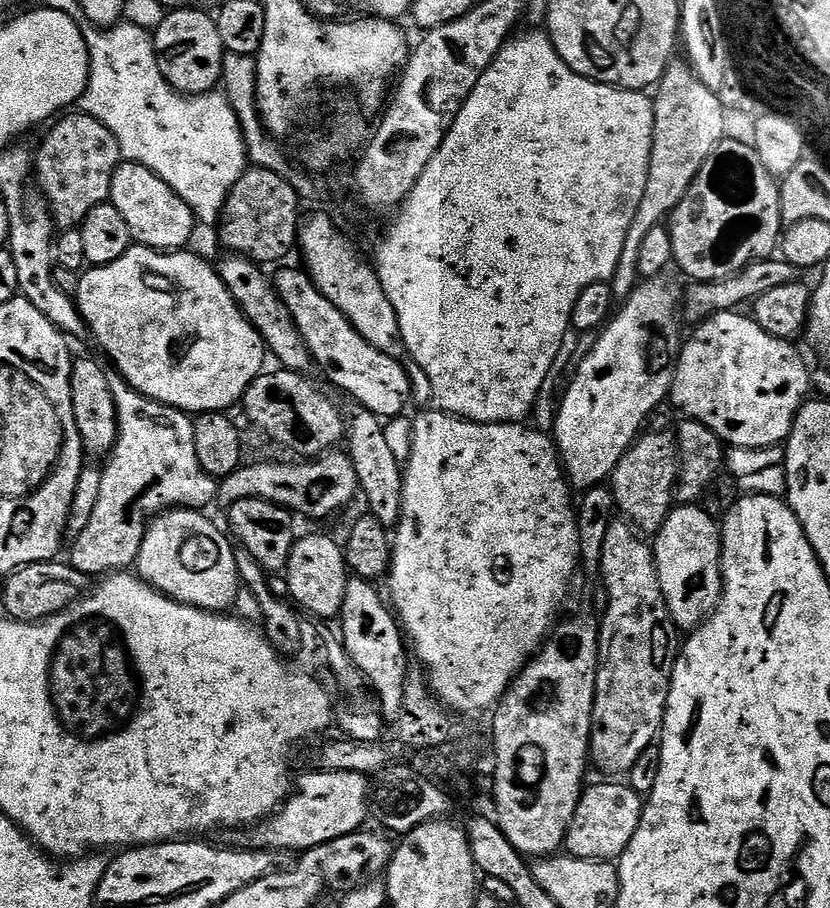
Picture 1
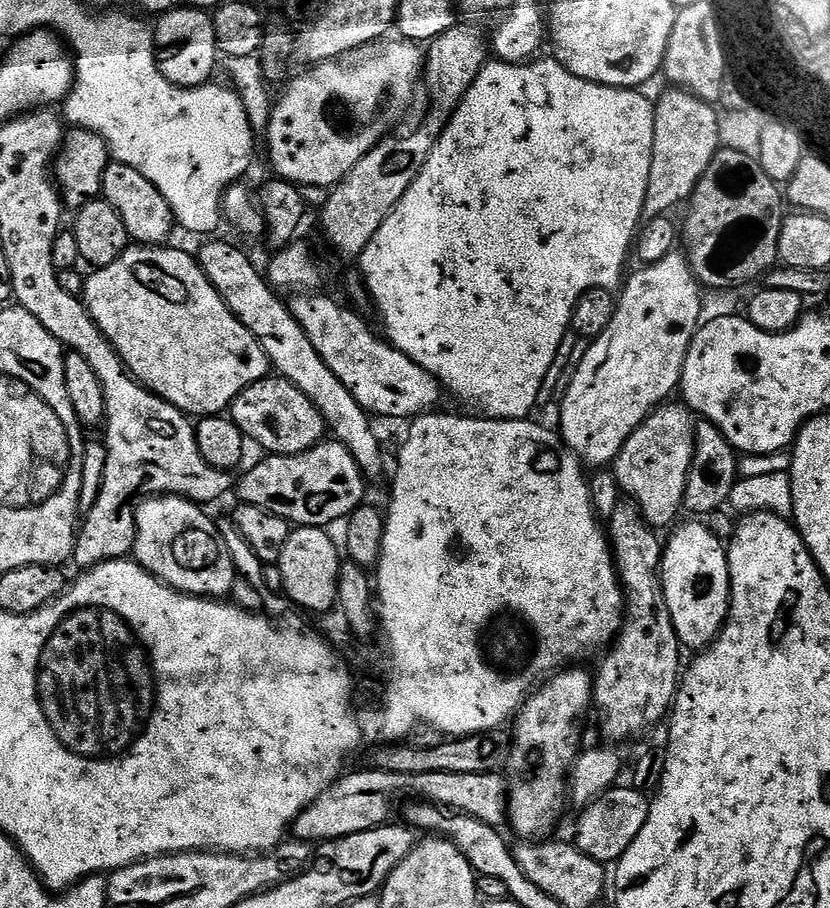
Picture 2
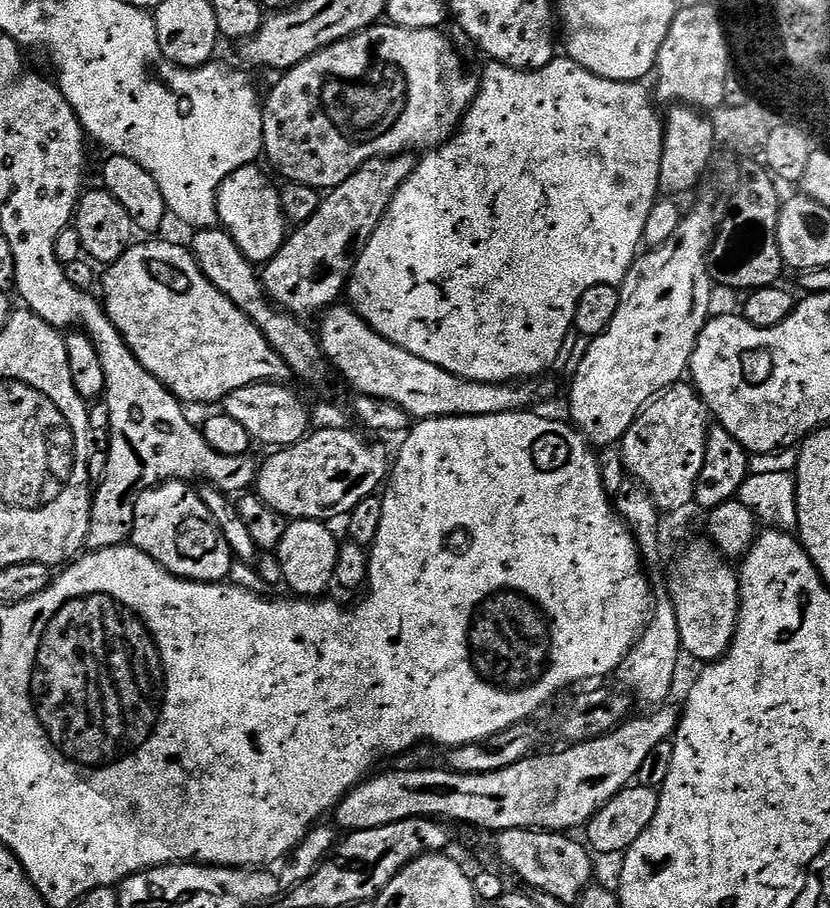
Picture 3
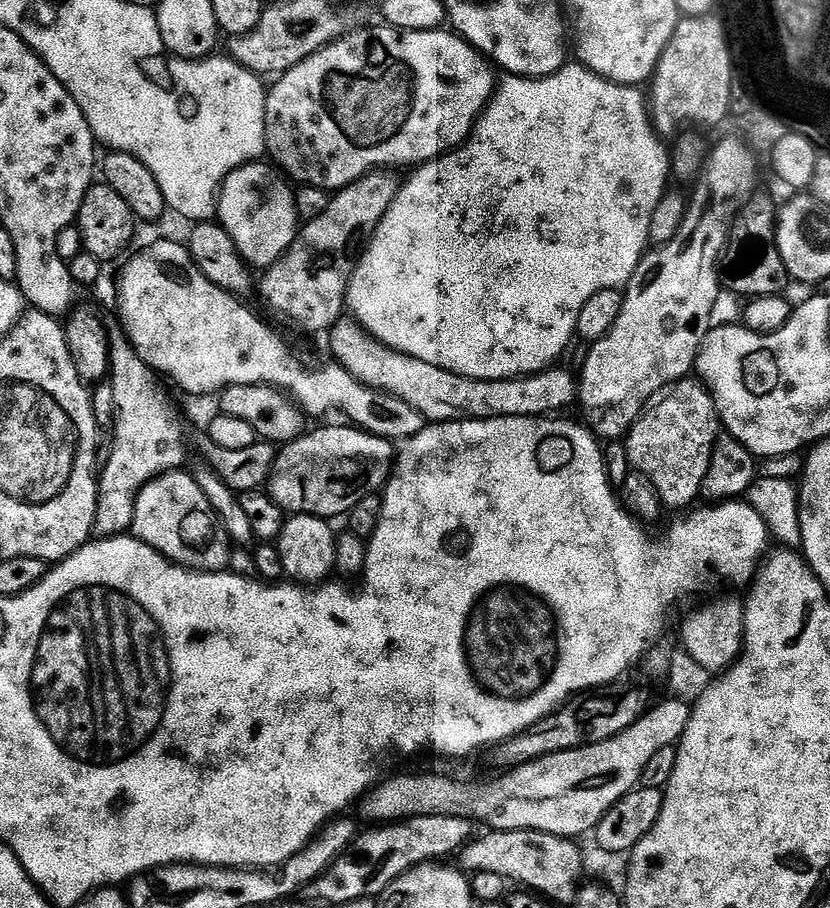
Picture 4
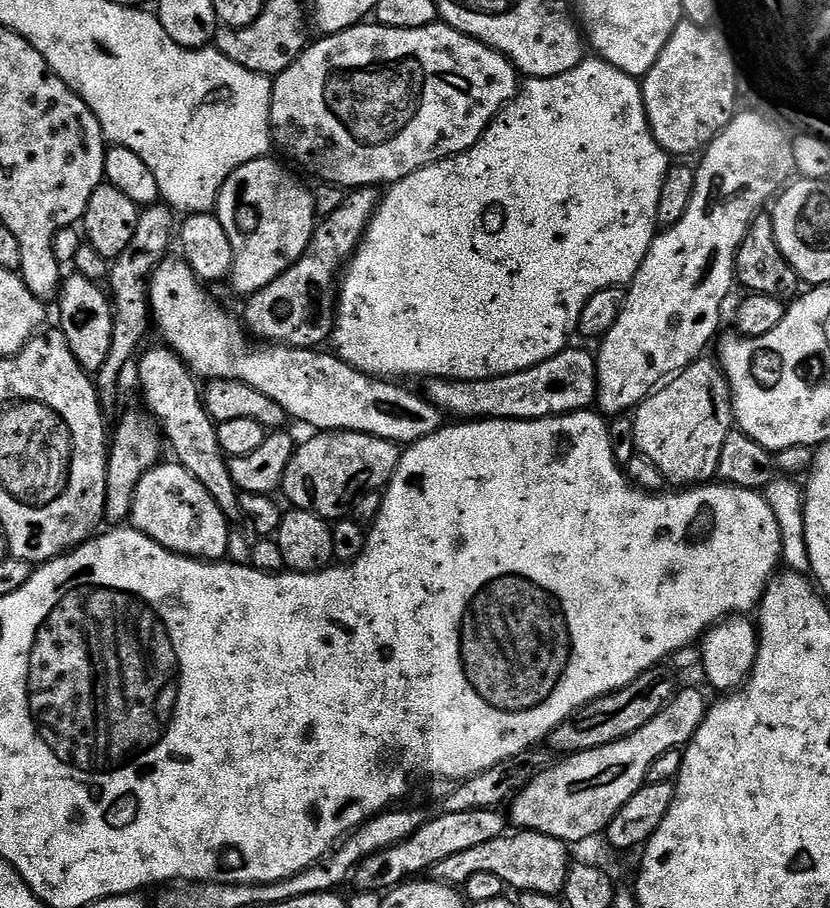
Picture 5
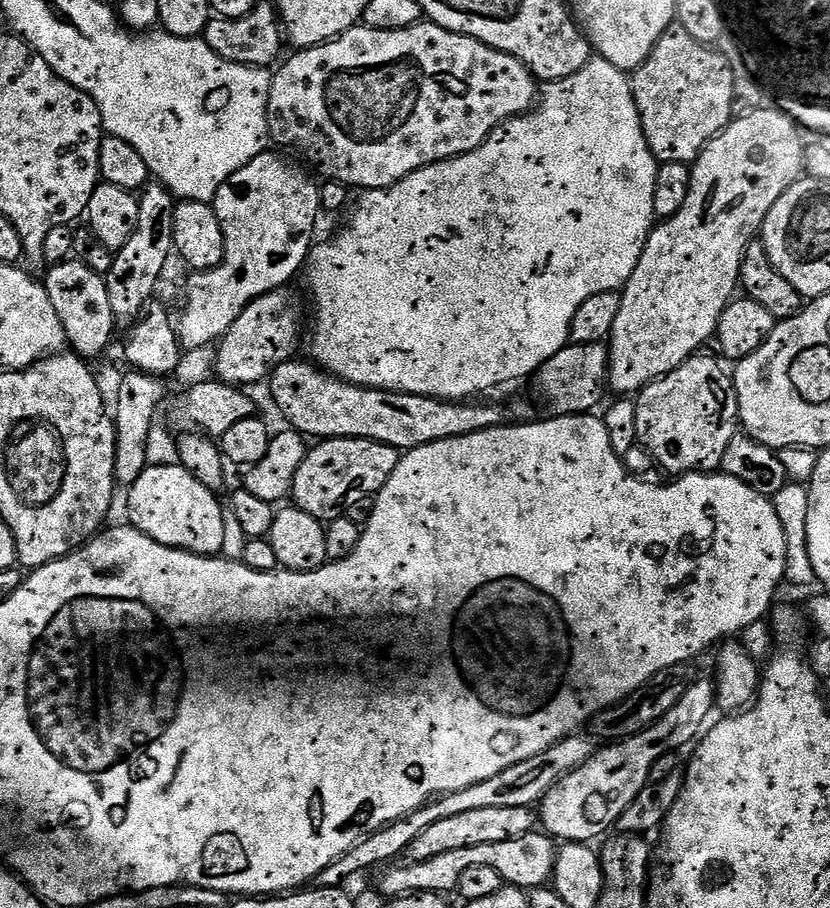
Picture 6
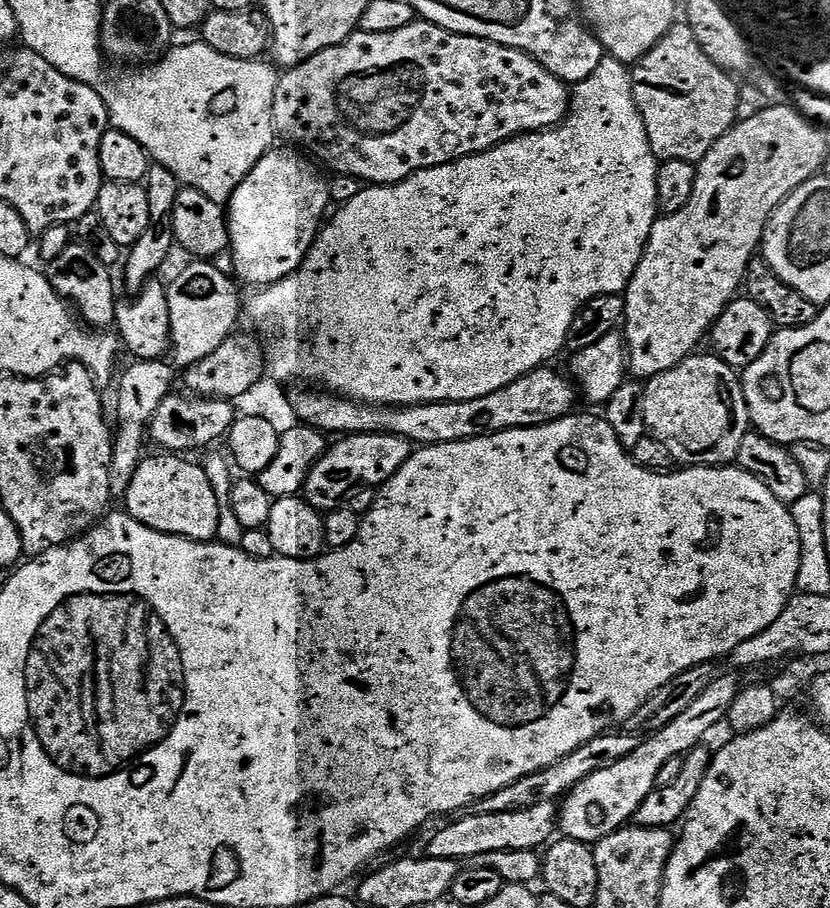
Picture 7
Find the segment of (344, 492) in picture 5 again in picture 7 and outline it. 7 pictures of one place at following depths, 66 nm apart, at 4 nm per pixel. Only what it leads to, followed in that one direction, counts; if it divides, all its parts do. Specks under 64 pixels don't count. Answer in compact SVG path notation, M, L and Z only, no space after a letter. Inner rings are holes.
M388 432L379 434L348 434L331 445L324 457L310 470L302 489L303 499L321 514L333 512L345 502L352 502L359 492L367 488L379 489L410 459L414 451L411 440L405 436L392 436Z

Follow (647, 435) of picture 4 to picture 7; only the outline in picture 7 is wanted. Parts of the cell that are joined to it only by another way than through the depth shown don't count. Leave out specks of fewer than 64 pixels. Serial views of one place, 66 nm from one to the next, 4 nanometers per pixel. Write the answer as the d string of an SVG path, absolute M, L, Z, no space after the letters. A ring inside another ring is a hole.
M693 354L681 364L651 377L643 385L646 402L646 426L666 450L670 450L673 461L680 466L728 466L737 459L743 436L750 431L748 407L744 397L744 385L737 369L715 354L700 356Z

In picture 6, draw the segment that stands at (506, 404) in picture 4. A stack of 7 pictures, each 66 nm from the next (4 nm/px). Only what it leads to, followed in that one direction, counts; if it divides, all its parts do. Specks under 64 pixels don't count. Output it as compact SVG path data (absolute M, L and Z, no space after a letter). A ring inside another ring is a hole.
M569 343L567 348L562 349L554 358L550 358L534 377L536 392L549 404L553 413L561 416L579 416L596 410L600 403L603 405L604 388L609 387L608 382L608 344L573 344Z

